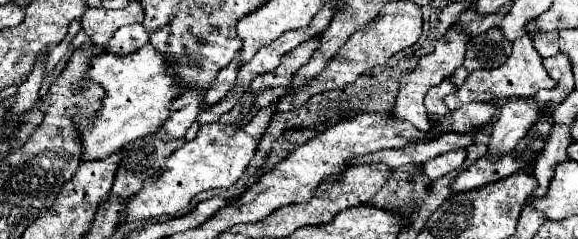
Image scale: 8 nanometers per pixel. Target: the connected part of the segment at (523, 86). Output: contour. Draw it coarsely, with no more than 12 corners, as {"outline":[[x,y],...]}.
{"outline":[[526,34],[500,68],[472,72],[450,110],[500,96],[528,96],[556,82]]}

